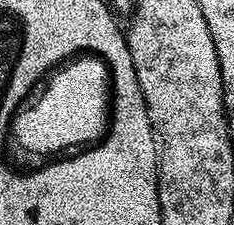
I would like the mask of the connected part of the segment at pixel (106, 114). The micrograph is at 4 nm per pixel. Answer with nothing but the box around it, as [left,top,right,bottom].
[17,49,117,151]

